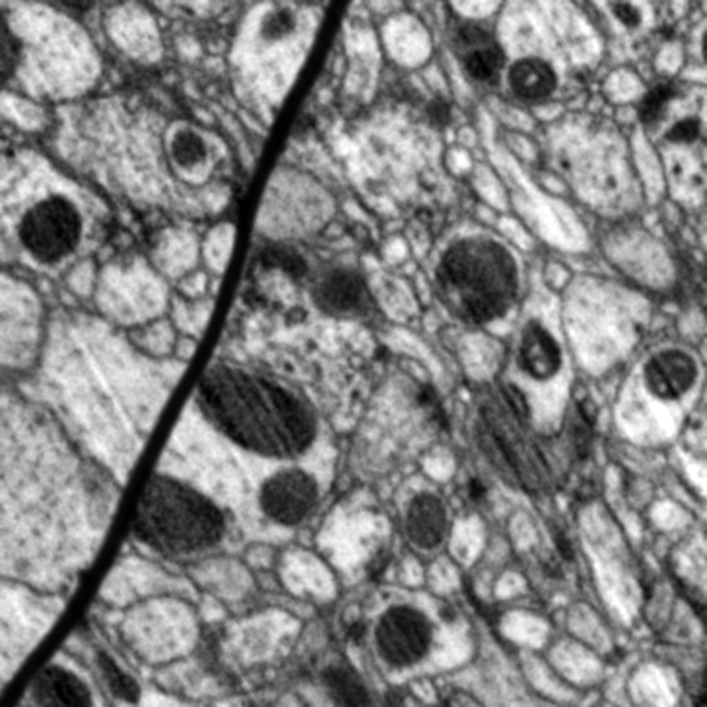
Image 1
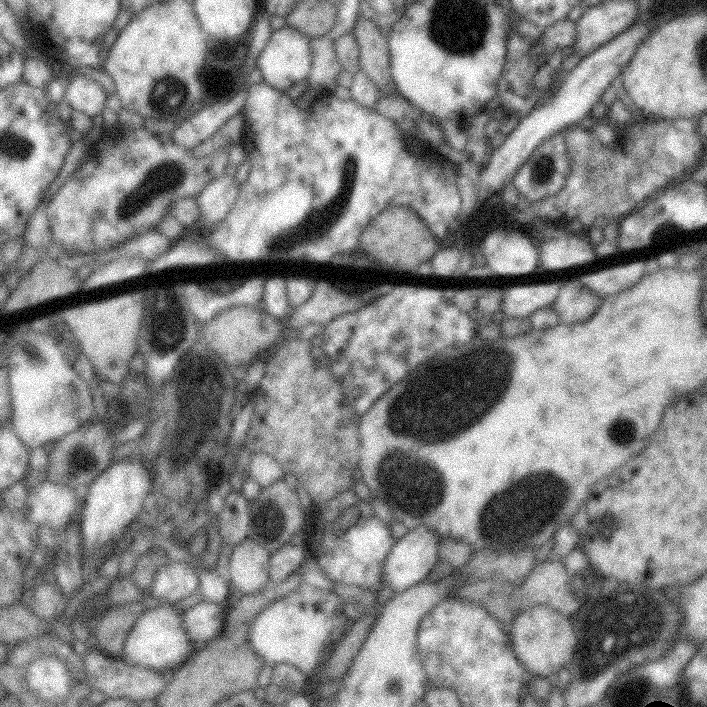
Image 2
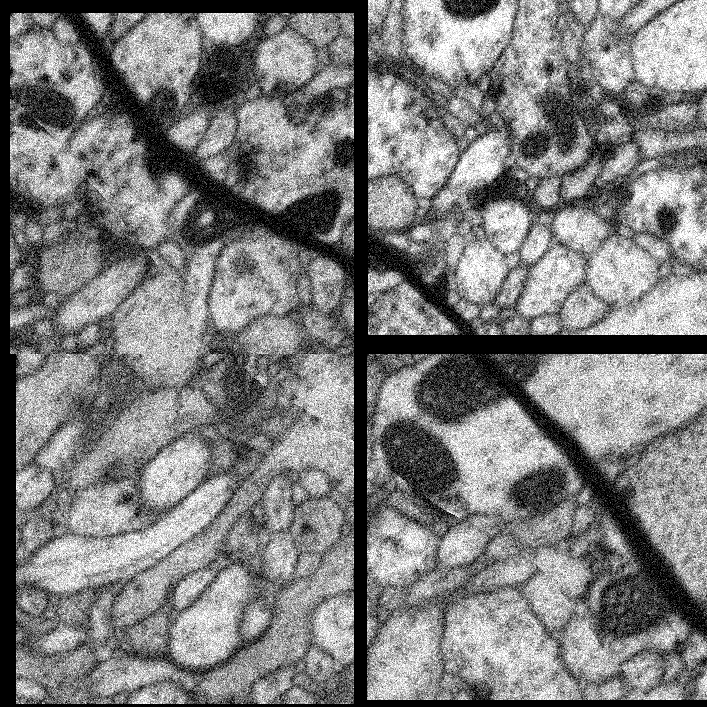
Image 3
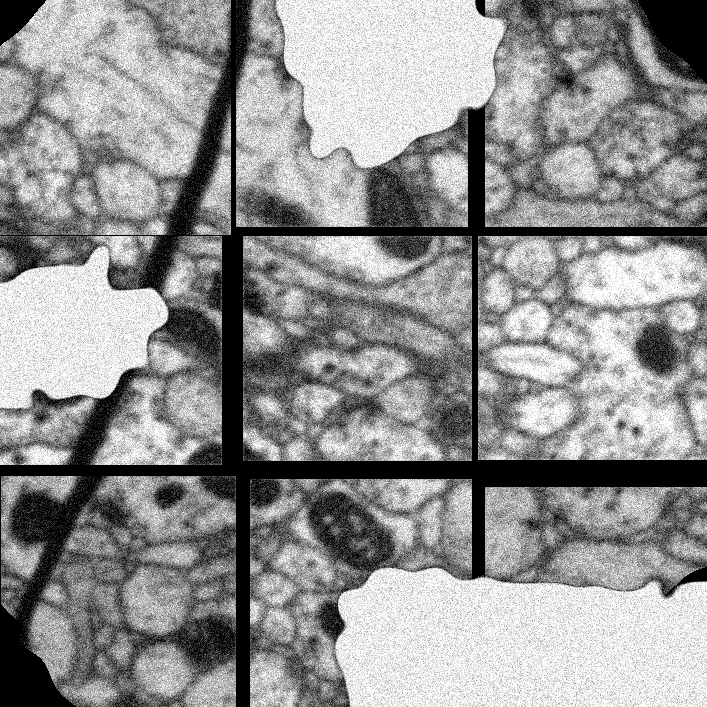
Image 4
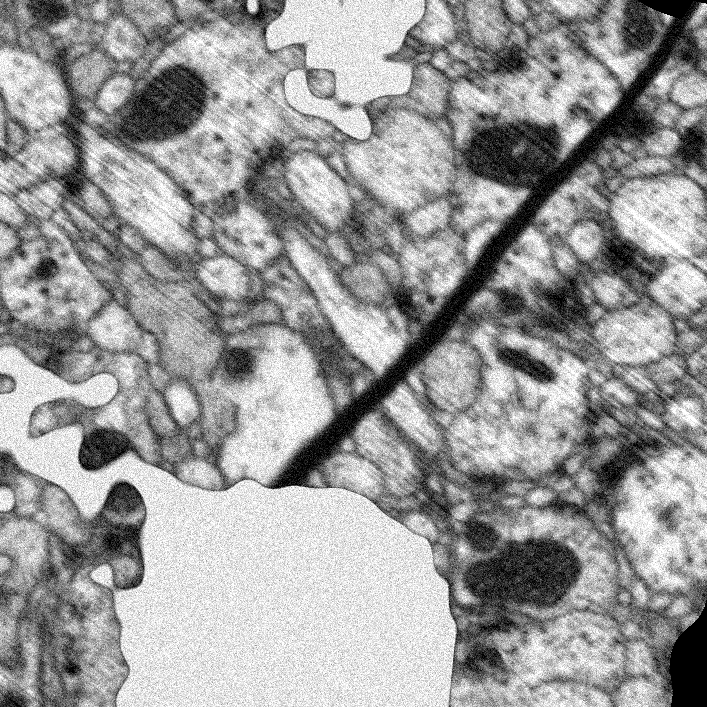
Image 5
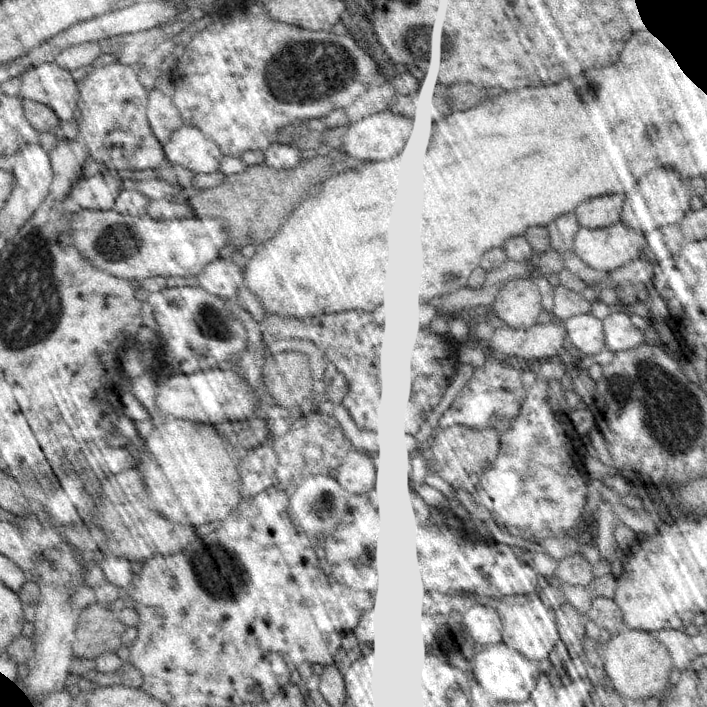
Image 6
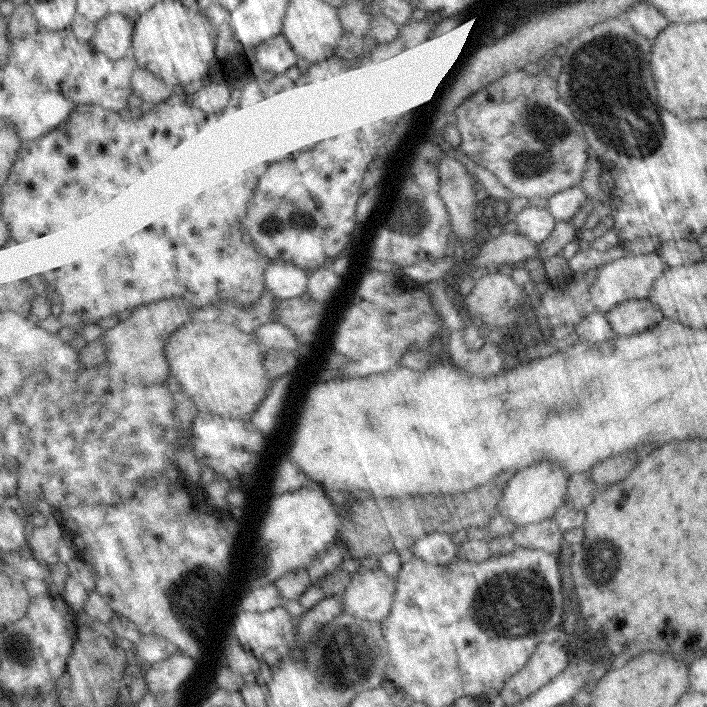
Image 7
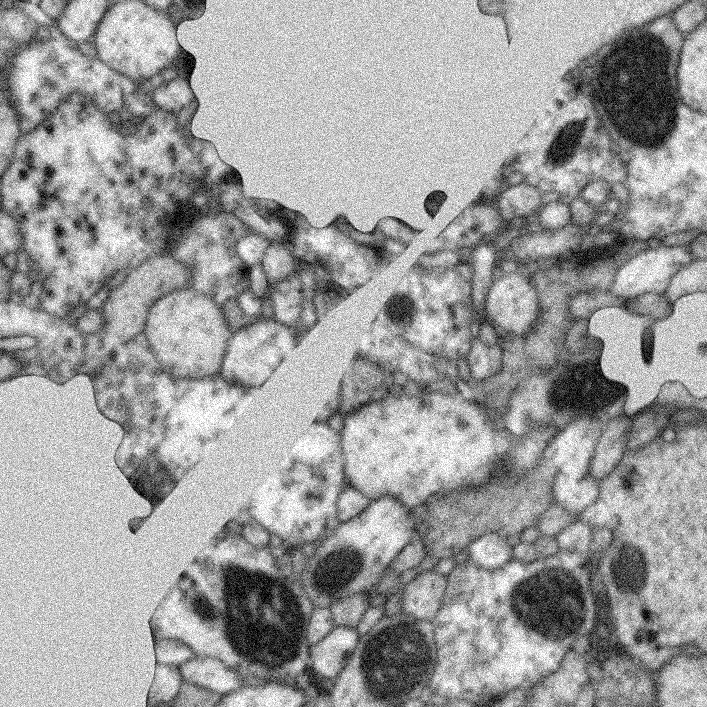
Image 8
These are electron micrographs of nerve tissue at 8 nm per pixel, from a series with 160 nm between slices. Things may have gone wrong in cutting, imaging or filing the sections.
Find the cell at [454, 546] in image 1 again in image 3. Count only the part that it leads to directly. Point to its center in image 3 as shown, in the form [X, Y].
[279, 511]

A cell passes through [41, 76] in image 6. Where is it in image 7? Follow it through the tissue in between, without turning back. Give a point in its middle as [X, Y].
[348, 657]

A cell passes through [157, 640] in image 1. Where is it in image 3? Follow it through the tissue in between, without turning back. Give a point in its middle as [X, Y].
[591, 648]

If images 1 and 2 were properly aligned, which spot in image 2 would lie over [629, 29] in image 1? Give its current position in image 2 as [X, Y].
[70, 44]

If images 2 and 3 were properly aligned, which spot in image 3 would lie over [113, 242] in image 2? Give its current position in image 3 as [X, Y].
[137, 189]

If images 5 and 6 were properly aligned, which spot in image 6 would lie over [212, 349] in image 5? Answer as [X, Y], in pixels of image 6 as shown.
[267, 226]

